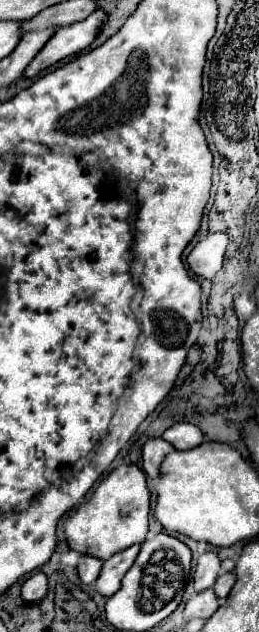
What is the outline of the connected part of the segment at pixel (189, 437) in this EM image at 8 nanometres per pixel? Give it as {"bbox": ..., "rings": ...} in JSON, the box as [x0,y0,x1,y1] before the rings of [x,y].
{"bbox":[163,422,205,450],"rings":[[[177,422],[177,424],[173,424],[171,428],[165,430],[163,438],[165,438],[167,442],[171,442],[173,448],[177,448],[177,450],[195,448],[195,446],[199,446],[199,444],[205,442],[203,432],[201,432],[197,426],[187,424],[187,422]]]}

